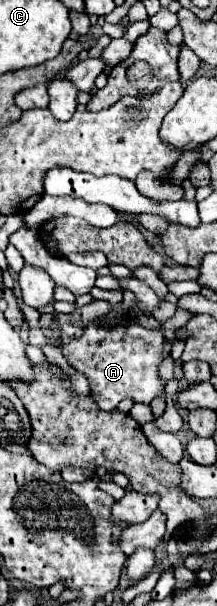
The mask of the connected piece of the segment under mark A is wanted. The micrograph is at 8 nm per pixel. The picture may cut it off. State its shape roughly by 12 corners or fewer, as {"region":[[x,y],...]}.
{"region":[[122,316],[60,348],[106,412],[166,396],[160,330]]}

